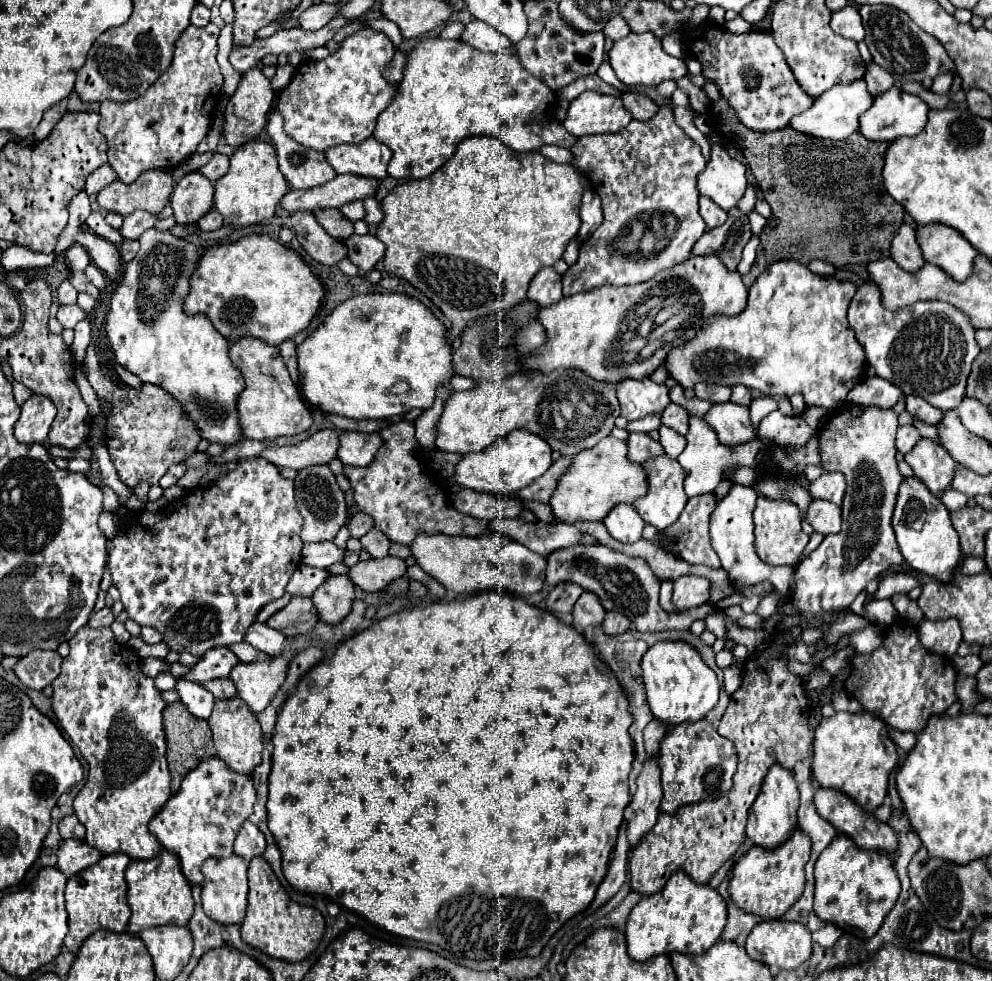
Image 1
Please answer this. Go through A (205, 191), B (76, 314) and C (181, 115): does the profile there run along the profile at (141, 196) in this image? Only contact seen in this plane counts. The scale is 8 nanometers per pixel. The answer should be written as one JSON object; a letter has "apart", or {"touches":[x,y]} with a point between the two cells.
{"A":{"touches":[171,192]},"B":"apart","C":{"touches":[144,171]}}

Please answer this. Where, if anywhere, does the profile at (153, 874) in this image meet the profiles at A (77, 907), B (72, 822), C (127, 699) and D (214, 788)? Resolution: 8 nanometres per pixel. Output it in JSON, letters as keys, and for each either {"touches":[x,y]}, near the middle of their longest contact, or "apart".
{"A":{"touches":[126,895]},"B":"apart","C":{"touches":[149,858]},"D":{"touches":[180,864]}}

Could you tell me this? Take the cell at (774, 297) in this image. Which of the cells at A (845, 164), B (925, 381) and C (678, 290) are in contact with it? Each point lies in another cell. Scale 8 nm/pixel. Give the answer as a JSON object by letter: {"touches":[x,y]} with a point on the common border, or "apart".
{"A":{"touches":[774,263]},"B":{"touches":[854,331]},"C":{"touches":[707,320]}}

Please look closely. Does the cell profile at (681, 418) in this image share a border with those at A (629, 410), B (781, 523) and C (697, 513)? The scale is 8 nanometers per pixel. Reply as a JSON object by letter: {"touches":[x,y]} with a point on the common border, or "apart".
{"A":{"touches":[665,407]},"B":"apart","C":"apart"}

